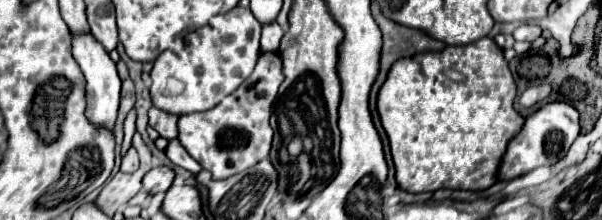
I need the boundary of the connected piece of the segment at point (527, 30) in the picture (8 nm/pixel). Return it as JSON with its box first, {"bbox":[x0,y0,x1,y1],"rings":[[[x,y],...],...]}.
{"bbox":[513,24,541,42],"rings":[[[521,24],[515,32],[513,32],[515,40],[527,40],[527,42],[533,42],[541,36],[541,28],[537,24]]]}

